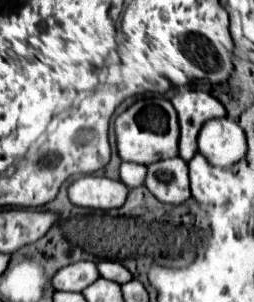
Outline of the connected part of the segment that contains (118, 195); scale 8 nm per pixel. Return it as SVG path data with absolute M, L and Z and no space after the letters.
M93 174L73 180L67 188L69 200L75 206L95 210L119 208L127 198L127 190L129 188L123 182L115 182L105 176L93 176Z

